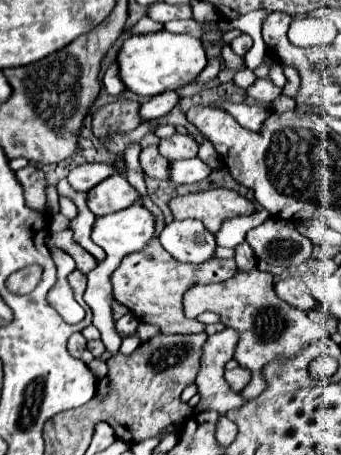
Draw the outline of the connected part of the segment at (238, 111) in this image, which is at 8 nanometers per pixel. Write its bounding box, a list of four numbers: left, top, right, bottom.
[217,103,271,133]

